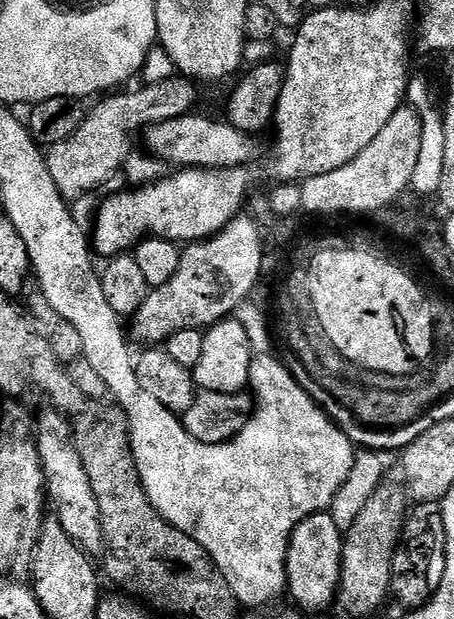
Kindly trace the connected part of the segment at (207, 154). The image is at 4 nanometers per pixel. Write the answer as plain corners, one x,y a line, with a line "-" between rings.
192,113
182,115
173,121
151,124
143,133
146,152
162,162
181,169
246,167
255,155
255,142
252,136
239,131
226,121
217,123
207,117

